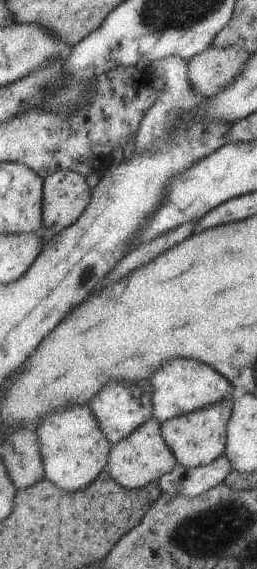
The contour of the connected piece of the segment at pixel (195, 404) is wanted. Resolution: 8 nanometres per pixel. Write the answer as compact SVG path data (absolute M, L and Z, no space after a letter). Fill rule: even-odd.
M171 360L158 367L148 378L151 384L151 407L153 418L165 421L205 406L226 401L232 396L233 386L213 368L194 360Z

